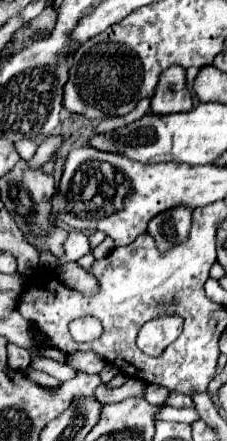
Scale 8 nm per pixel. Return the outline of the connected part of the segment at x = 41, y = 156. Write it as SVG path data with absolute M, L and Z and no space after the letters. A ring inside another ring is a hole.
M51 136L51 138L47 138L45 142L41 142L34 157L28 162L29 166L37 168L49 162L51 159L51 152L57 148L57 144L59 144L59 136Z

